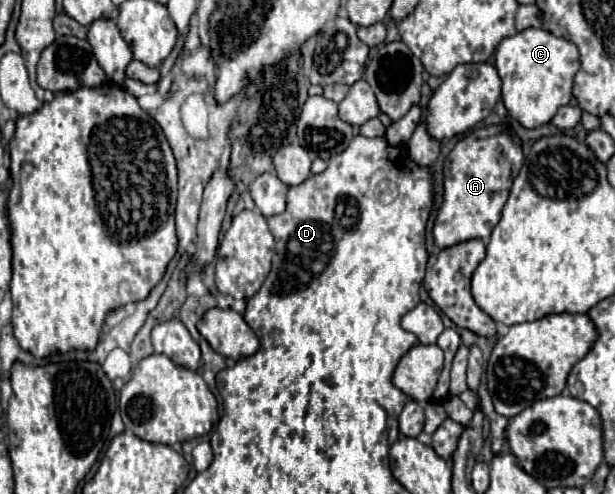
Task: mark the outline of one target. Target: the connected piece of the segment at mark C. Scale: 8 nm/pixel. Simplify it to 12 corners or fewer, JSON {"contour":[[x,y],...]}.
{"contour":[[544,28],[494,54],[502,100],[540,128],[572,98],[578,48]]}

